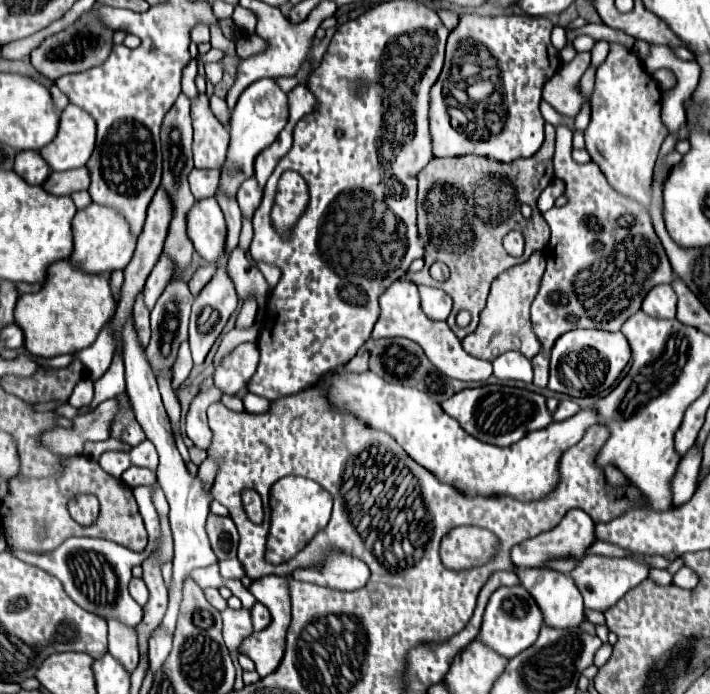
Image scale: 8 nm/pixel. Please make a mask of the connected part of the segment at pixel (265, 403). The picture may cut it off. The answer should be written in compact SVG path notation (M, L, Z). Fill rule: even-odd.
M251 392L245 394L243 398L243 404L245 404L245 410L247 412L255 412L255 414L261 414L261 412L267 412L269 410L269 400L267 398L261 398L261 396L255 396Z

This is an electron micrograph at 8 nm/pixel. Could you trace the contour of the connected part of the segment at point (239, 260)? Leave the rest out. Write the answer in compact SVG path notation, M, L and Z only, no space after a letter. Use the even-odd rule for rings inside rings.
M239 246L229 256L227 274L229 274L231 282L235 284L235 292L237 292L239 300L241 302L245 302L249 298L257 300L259 314L263 314L265 302L267 302L267 294L269 294L267 282L265 282L263 274L259 272L259 268L245 258L245 252Z

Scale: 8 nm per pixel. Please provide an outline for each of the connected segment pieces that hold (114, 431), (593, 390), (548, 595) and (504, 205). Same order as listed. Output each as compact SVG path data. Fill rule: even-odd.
M120 394L116 397L116 400L121 408L113 420L110 436L123 440L127 444L139 444L139 442L143 442L147 436L145 436L141 424L135 420L133 412L128 408L128 397L125 397L125 394Z
M571 330L557 340L551 352L549 388L575 398L599 396L619 378L627 362L631 360L631 348L621 332L605 330Z
M517 568L517 576L521 584L527 588L527 592L541 606L547 626L571 628L571 626L579 626L579 620L585 620L581 590L577 588L575 580L569 574L561 574L551 568Z
M545 124L545 142L537 154L511 164L495 162L479 156L457 156L457 158L433 158L419 174L419 196L417 196L417 222L419 236L425 242L425 268L415 276L405 276L415 284L429 284L445 290L453 298L453 312L447 318L453 334L463 340L477 324L479 314L485 308L485 300L491 282L515 264L525 262L533 252L543 250L549 242L549 224L537 208L537 200L547 184L555 178L553 174L553 152L555 152L555 128ZM521 204L533 208L533 218L527 220L521 214ZM509 230L519 230L525 236L525 252L521 258L509 258L503 250L501 240ZM433 262L445 262L451 270L447 282L435 282L429 276ZM459 310L469 310L473 320L471 326L459 328L455 316Z

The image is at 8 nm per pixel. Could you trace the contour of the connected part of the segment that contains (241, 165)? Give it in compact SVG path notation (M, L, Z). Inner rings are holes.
M261 78L257 84L251 84L245 90L245 96L237 102L237 108L233 108L231 116L231 142L229 142L229 152L227 160L221 168L221 180L219 186L225 184L229 192L237 192L241 180L247 180L253 174L253 160L255 156L273 144L277 134L285 128L285 122L289 120L289 98L287 94L279 88L275 78Z

